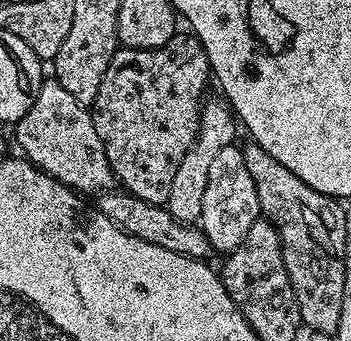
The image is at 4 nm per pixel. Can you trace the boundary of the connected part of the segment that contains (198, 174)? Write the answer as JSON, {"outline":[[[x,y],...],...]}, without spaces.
{"outline":[[[226,100],[202,102],[199,111],[199,130],[195,136],[193,147],[181,159],[181,167],[177,167],[177,175],[173,175],[173,187],[169,187],[169,199],[165,206],[171,212],[173,219],[188,223],[198,222],[201,215],[201,203],[205,196],[205,187],[209,184],[209,170],[213,158],[219,152],[225,151],[225,147],[236,144],[235,129],[237,130],[237,118],[235,110],[227,104]]]}

